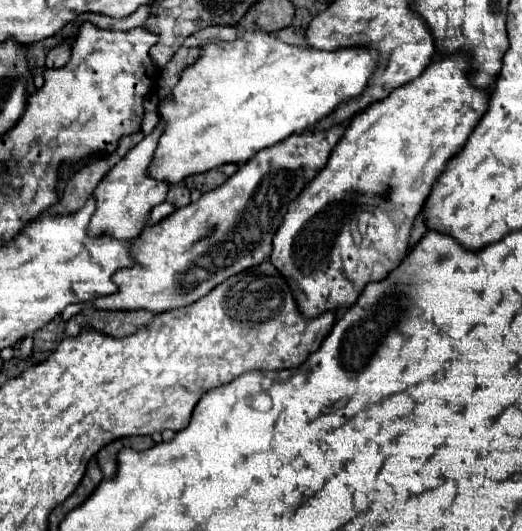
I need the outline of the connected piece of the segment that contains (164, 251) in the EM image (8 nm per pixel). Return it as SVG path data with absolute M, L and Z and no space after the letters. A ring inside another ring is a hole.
M334 124L328 130L316 132L300 132L282 140L278 146L266 148L256 154L252 160L242 164L234 176L230 176L222 186L204 192L198 202L192 202L184 208L178 208L170 218L164 218L158 226L144 230L138 240L134 240L134 268L122 268L114 274L114 284L118 292L96 302L92 306L102 306L102 310L150 310L154 314L166 312L172 308L188 306L210 290L214 290L226 278L254 268L264 262L272 252L272 238L282 224L282 218L288 206L296 200L296 196L316 178L316 174L326 166L330 152L344 136L346 124Z

